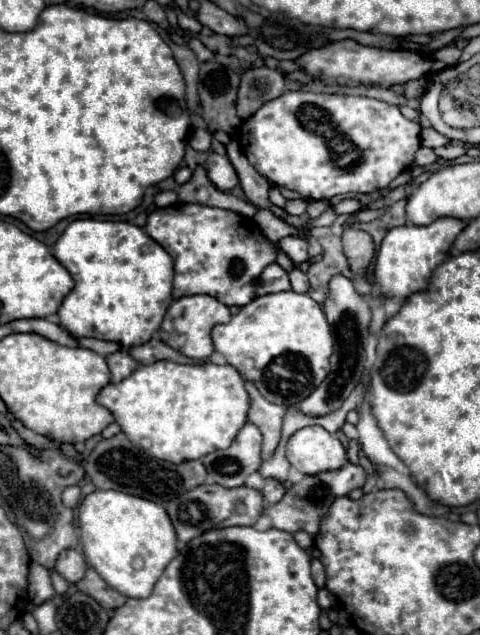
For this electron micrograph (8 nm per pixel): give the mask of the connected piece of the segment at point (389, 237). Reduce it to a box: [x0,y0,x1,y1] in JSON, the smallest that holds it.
[374,218,464,300]

